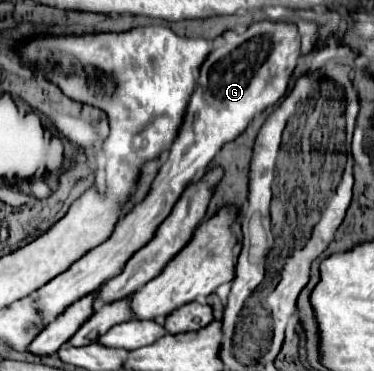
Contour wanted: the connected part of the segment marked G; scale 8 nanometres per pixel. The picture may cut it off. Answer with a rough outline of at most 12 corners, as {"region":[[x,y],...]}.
{"region":[[264,20],[200,66],[150,194],[38,290],[46,324],[118,276],[186,184],[284,96],[296,24]]}

